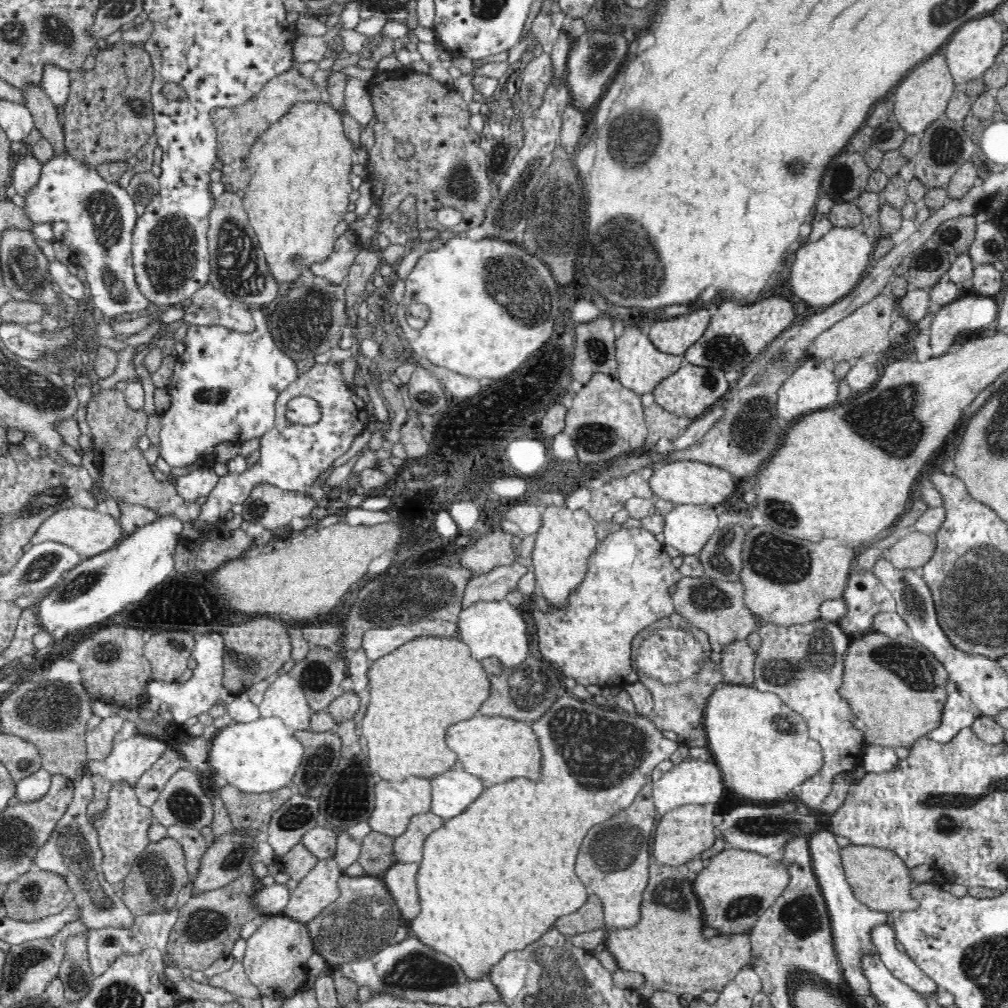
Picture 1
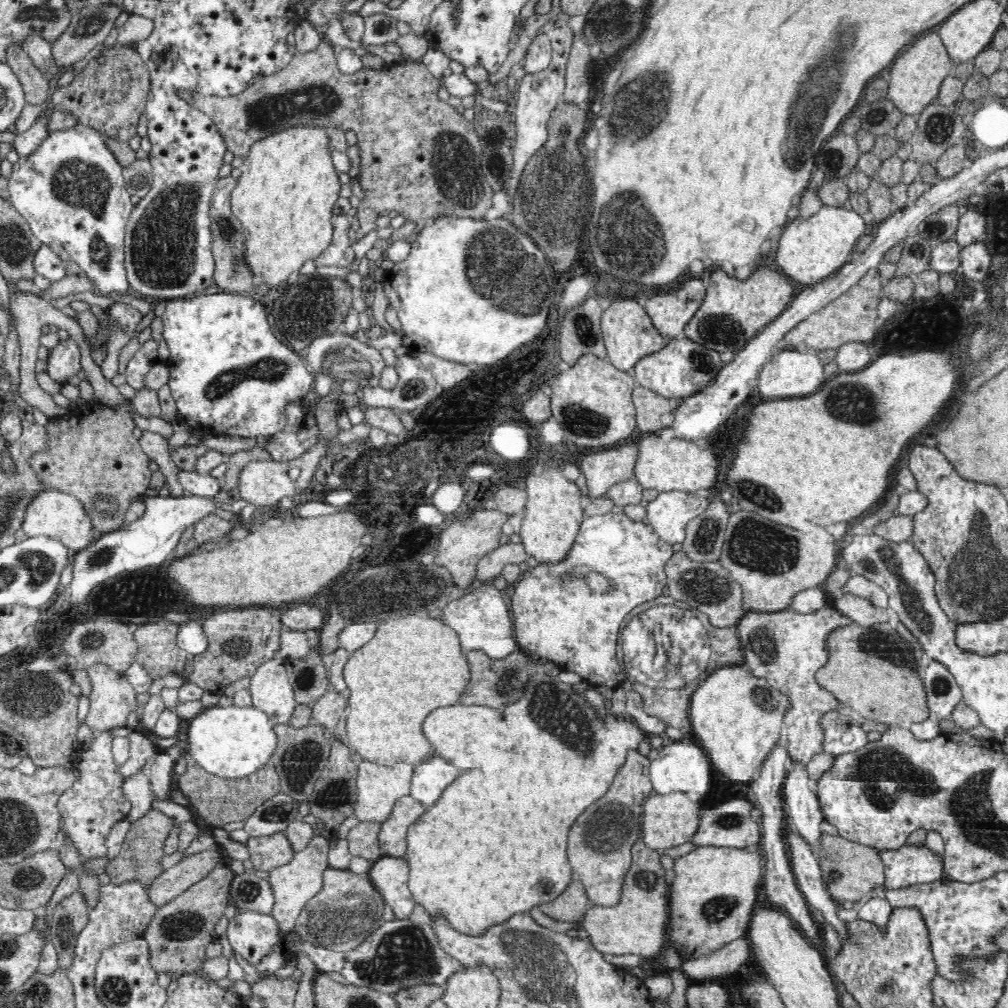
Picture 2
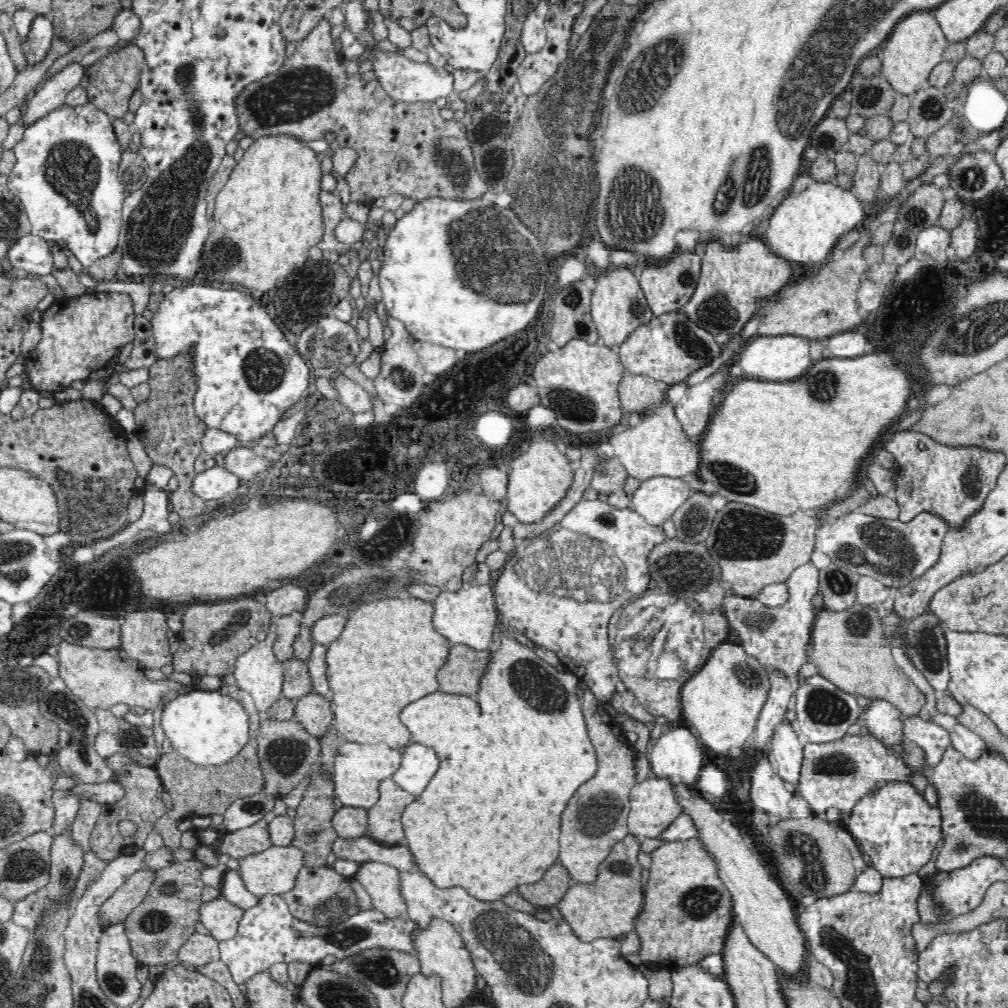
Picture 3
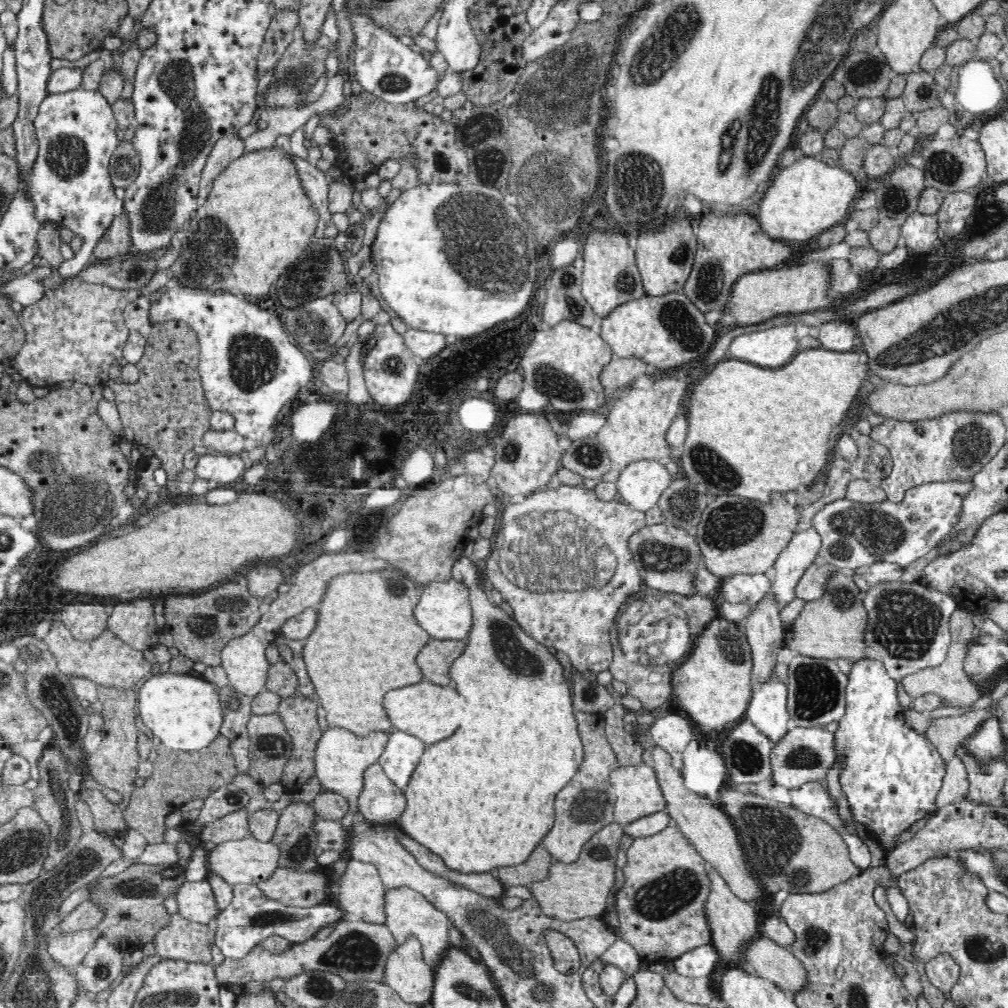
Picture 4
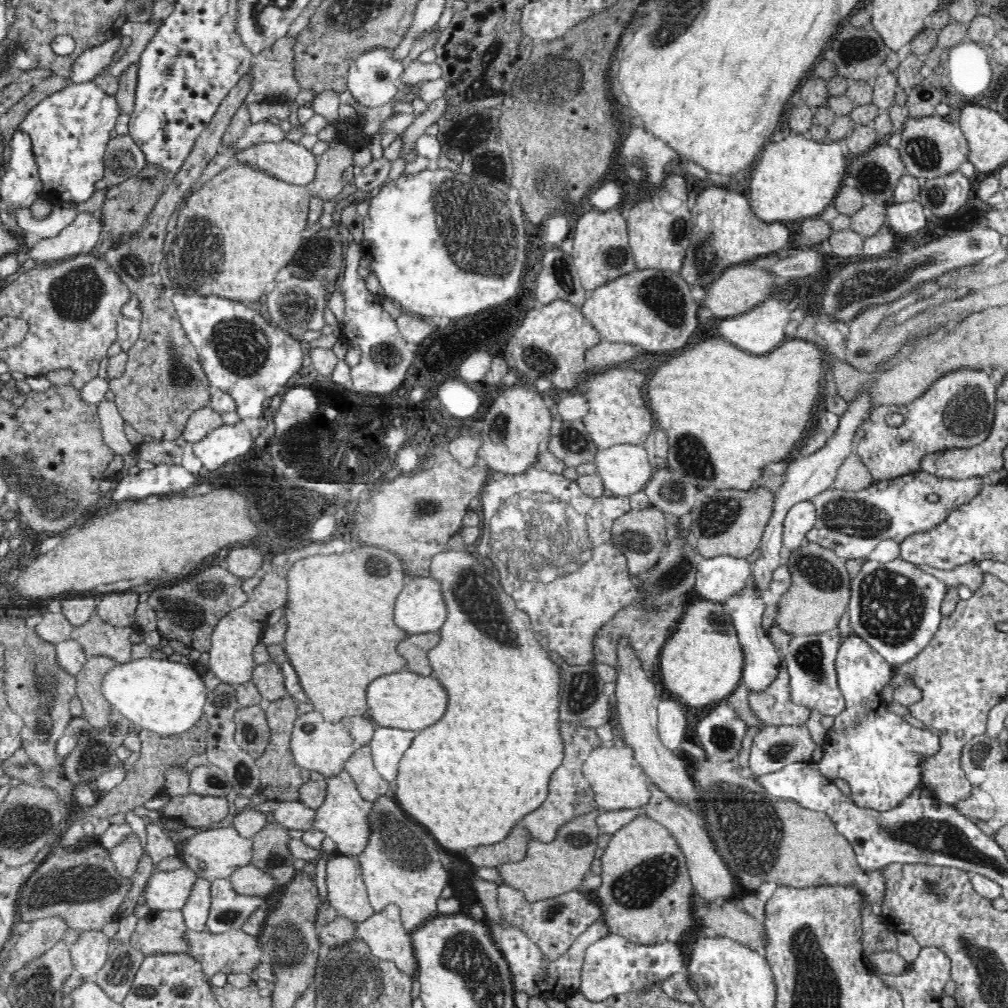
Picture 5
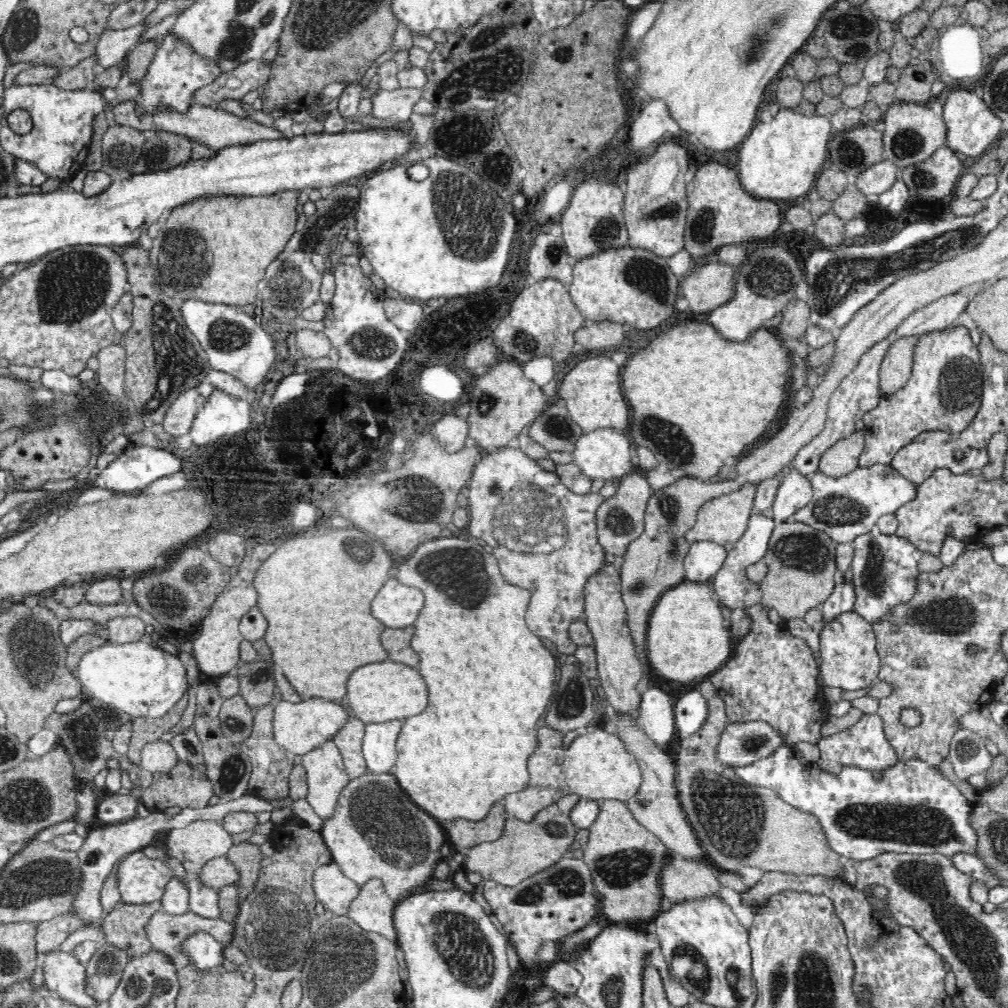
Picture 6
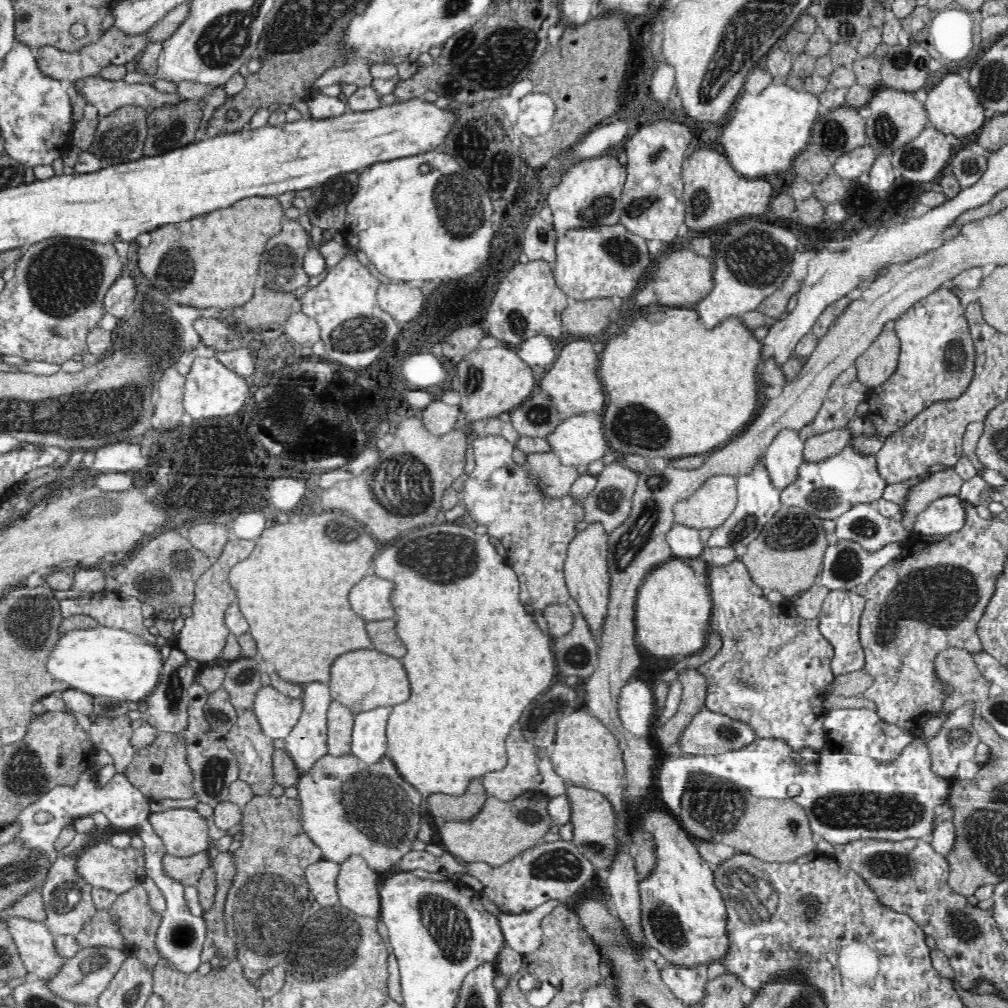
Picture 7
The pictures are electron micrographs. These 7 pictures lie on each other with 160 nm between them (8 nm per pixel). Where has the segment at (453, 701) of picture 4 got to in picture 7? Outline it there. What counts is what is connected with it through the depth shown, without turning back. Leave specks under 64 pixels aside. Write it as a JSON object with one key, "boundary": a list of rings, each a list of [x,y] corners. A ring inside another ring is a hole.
{"boundary":[[[375,648],[351,649],[336,656],[331,662],[328,687],[332,699],[344,704],[354,714],[376,706],[392,708],[394,704],[406,702],[410,696],[410,683],[400,659]]]}

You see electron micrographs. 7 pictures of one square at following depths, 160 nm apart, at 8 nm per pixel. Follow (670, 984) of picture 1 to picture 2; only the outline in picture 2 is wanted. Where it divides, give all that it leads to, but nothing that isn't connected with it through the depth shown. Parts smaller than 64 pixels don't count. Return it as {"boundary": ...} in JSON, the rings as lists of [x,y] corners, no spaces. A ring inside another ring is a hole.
{"boundary":[[[638,838],[632,848],[633,866],[619,886],[619,897],[613,905],[592,903],[579,918],[579,924],[588,932],[592,946],[598,952],[636,954],[642,960],[654,960],[664,950],[663,924],[666,917],[666,880],[668,870],[662,867],[662,853],[654,851]],[[742,937],[725,944],[710,955],[686,960],[682,967],[689,979],[715,982],[738,974],[751,959],[750,942]]]}

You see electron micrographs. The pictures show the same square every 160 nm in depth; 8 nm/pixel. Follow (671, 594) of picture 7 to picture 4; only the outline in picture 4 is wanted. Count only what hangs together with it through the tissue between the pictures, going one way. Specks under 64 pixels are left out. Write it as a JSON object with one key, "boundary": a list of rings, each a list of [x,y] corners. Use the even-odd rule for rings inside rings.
{"boundary":[[[715,615],[704,625],[690,658],[680,661],[671,672],[674,702],[704,733],[720,736],[746,718],[753,698],[752,666],[752,651],[742,629],[733,621]]]}

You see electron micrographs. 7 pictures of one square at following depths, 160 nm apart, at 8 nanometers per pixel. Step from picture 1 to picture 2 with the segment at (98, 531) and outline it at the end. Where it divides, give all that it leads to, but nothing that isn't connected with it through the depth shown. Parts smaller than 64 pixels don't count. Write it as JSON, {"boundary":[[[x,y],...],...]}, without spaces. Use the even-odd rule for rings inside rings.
{"boundary":[[[41,486],[41,488],[44,490],[38,489],[35,493],[31,493],[25,502],[28,510],[26,510],[26,516],[22,520],[21,527],[28,537],[42,536],[42,534],[56,536],[64,546],[69,548],[71,553],[77,553],[90,546],[94,540],[98,540],[98,536],[90,527],[92,518],[81,502],[74,500],[74,496],[70,496],[70,494],[54,490],[53,487],[52,490],[48,490],[48,486]]]}

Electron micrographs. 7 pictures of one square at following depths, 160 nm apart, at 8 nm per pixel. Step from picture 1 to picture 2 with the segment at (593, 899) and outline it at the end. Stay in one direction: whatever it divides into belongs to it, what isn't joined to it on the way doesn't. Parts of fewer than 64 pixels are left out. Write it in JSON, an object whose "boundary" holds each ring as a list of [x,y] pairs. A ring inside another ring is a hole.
{"boundary":[[[578,878],[570,880],[566,890],[556,896],[552,902],[544,902],[538,908],[542,909],[550,918],[560,920],[560,922],[577,922],[581,914],[592,902],[586,894],[586,889]]]}

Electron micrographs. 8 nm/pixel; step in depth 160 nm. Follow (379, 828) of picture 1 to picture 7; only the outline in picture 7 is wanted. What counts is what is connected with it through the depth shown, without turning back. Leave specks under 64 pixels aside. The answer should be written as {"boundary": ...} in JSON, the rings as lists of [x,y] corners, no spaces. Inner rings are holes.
{"boundary":[[[268,685],[258,690],[252,712],[266,737],[286,739],[299,720],[300,708],[300,700],[288,698]]]}

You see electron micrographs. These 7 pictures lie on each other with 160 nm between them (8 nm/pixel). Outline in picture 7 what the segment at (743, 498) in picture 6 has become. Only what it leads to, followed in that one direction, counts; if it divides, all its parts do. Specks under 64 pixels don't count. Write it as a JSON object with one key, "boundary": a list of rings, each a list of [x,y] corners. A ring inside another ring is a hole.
{"boundary":[[[714,473],[706,477],[684,500],[674,504],[673,519],[677,526],[684,529],[694,528],[701,533],[708,533],[716,526],[722,526],[737,506],[738,491],[736,478],[725,473]]]}

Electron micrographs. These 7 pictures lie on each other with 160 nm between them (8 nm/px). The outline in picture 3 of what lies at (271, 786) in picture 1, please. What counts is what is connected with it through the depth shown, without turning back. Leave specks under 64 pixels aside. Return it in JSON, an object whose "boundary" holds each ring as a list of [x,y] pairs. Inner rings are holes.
{"boundary":[[[192,690],[176,696],[160,714],[160,720],[166,724],[162,726],[165,738],[170,740],[178,754],[196,765],[214,766],[232,760],[250,742],[250,720],[246,712],[240,702],[228,694],[224,695],[221,690]]]}

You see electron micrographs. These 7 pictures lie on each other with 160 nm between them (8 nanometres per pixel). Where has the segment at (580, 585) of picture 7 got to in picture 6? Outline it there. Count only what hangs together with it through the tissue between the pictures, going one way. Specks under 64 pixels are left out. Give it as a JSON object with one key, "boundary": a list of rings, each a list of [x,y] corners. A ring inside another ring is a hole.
{"boundary":[[[606,561],[606,564],[604,564],[604,566],[602,566],[602,570],[600,570],[600,572],[598,572],[598,574],[592,574],[592,576],[590,576],[590,578],[588,578],[588,580],[586,580],[586,586],[584,586],[584,619],[586,621],[586,623],[588,623],[588,627],[590,627],[590,631],[592,631],[592,635],[594,635],[594,651],[596,651],[596,662],[597,662],[597,669],[599,672],[599,678],[598,680],[600,680],[600,684],[603,687],[603,689],[605,690],[606,693],[606,697],[608,697],[608,702],[610,703],[610,709],[611,711],[616,711],[616,713],[624,713],[624,715],[626,715],[628,713],[628,715],[632,715],[632,717],[637,716],[637,720],[635,721],[638,722],[638,712],[639,712],[639,706],[640,706],[640,698],[642,698],[642,692],[643,690],[646,688],[646,686],[644,686],[644,688],[642,688],[642,690],[638,689],[638,686],[640,686],[640,682],[642,682],[642,680],[647,680],[648,679],[648,666],[649,665],[644,665],[644,662],[638,660],[638,653],[636,653],[636,647],[634,647],[634,641],[632,641],[632,635],[630,635],[630,629],[628,629],[628,615],[626,615],[626,607],[623,601],[623,598],[621,597],[621,579],[620,577],[618,577],[618,573],[616,572],[616,568],[614,567],[614,565],[612,565],[611,563],[608,563]]]}

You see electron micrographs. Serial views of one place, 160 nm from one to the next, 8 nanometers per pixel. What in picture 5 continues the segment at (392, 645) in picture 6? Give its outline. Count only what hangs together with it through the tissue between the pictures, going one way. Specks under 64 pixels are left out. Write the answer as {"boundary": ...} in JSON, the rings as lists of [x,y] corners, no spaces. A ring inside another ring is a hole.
{"boundary":[[[436,632],[407,635],[396,649],[406,659],[406,669],[424,676],[433,676],[430,659],[426,658],[427,648],[437,641]]]}

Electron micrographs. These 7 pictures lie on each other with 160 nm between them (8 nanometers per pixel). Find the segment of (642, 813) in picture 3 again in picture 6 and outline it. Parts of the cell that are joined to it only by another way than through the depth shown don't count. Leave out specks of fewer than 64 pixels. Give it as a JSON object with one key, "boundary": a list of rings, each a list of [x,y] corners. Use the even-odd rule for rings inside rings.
{"boundary":[[[595,725],[588,733],[576,738],[564,750],[563,777],[570,793],[590,800],[619,800],[627,802],[639,792],[643,782],[638,761],[628,753],[624,742]]]}

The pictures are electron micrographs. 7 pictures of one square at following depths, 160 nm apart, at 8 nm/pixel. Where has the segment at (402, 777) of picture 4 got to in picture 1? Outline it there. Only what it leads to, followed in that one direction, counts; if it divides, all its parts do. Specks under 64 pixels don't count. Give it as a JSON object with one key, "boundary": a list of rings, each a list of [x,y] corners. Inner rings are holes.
{"boundary":[[[460,768],[444,770],[429,780],[429,806],[432,813],[443,818],[457,815],[470,802],[470,796],[482,788],[482,782]]]}

